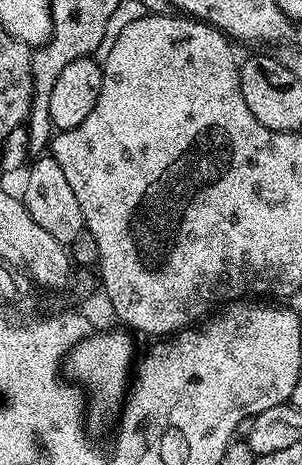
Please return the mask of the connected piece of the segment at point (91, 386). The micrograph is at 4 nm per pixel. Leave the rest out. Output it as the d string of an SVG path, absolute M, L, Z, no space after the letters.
M94 330L92 335L80 339L65 356L64 378L74 382L87 396L87 423L94 432L116 424L121 408L131 386L131 372L135 367L133 359L134 336L128 330Z

